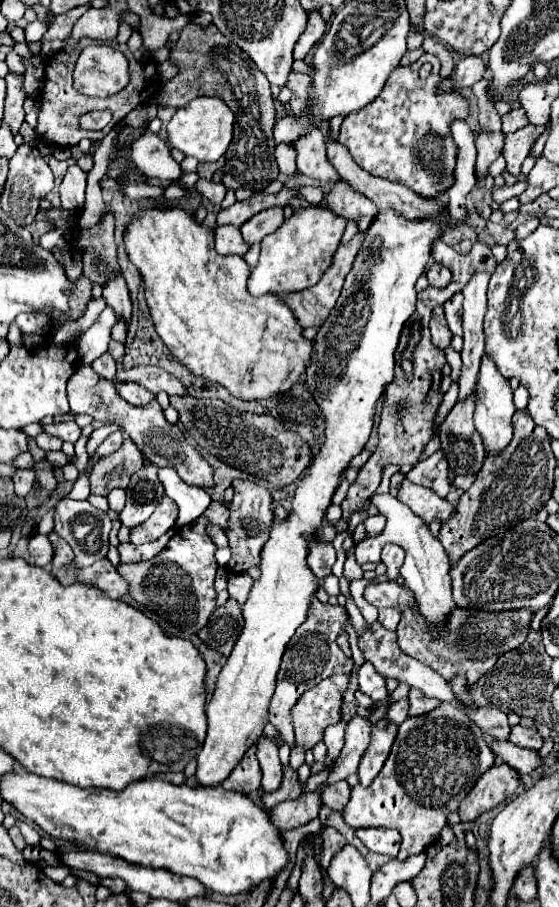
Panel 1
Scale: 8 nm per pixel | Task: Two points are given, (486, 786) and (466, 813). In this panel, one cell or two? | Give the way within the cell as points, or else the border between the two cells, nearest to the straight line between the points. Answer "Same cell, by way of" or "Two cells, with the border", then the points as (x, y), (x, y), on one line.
Same cell, by way of (481, 801)

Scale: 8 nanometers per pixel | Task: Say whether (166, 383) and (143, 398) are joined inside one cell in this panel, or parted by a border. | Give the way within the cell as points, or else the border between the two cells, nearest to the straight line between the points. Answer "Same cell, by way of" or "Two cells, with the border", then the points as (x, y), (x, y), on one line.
Two cells, with the border (116, 384), (120, 382), (135, 382), (137, 383), (137, 385), (141, 385), (142, 388), (145, 388), (148, 391), (150, 391), (150, 393), (156, 395)

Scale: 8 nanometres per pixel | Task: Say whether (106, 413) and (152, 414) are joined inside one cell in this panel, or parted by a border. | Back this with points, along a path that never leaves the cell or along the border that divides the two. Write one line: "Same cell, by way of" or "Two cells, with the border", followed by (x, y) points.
Same cell, by way of (119, 417)

